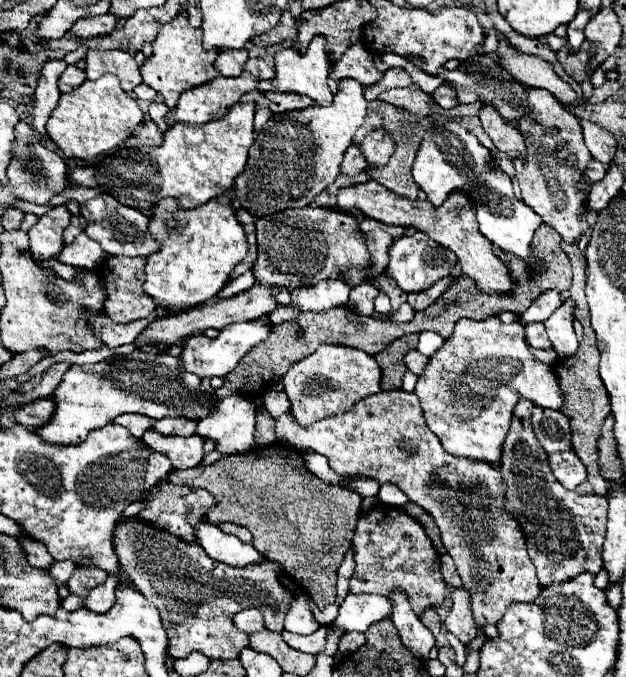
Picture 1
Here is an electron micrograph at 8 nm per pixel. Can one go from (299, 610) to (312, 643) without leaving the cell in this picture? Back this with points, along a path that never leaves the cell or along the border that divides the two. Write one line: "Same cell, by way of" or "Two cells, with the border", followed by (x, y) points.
Two cells, with the border (285, 629), (288, 632), (293, 632), (299, 635), (308, 635), (316, 632), (316, 630), (318, 630), (318, 628), (320, 628), (321, 626)

